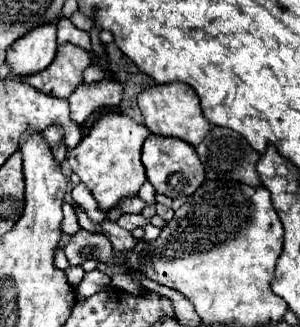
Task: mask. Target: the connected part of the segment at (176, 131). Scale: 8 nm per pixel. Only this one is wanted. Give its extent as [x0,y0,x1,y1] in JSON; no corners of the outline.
[137,82,211,146]

